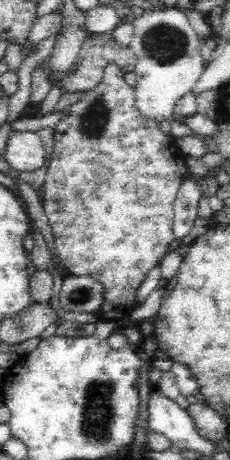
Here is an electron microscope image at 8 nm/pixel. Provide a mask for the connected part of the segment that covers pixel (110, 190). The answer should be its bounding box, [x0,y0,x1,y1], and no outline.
[44,64,190,322]

